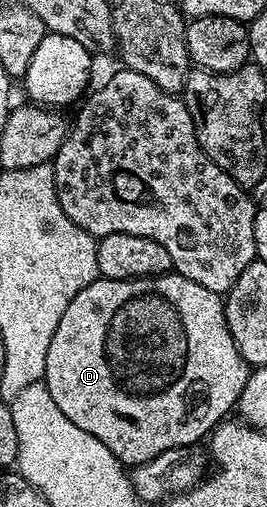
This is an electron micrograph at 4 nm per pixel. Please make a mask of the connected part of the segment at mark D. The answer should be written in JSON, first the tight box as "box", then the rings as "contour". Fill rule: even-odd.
{"box":[45,274,249,466],"contour":[[[178,274],[166,276],[140,276],[138,280],[105,280],[97,279],[65,310],[61,322],[57,322],[57,334],[53,334],[53,342],[49,342],[49,354],[45,358],[45,383],[49,394],[53,394],[53,402],[61,406],[61,414],[69,418],[81,430],[93,434],[105,446],[109,446],[111,453],[125,466],[134,466],[145,462],[149,458],[157,458],[165,450],[174,448],[191,448],[199,439],[206,437],[216,424],[228,415],[227,412],[239,403],[241,390],[245,390],[245,382],[249,375],[249,366],[241,358],[237,346],[233,342],[233,334],[229,334],[225,300],[220,293],[205,290],[197,282]]]}

